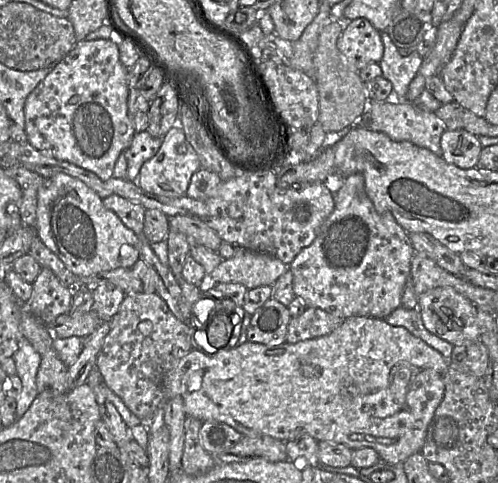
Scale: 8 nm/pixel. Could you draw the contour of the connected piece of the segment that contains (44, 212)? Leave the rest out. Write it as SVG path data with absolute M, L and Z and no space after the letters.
M64 173L45 178L38 189L36 235L76 277L88 277L133 266L140 259L141 239L121 219L103 205L103 199L82 181Z

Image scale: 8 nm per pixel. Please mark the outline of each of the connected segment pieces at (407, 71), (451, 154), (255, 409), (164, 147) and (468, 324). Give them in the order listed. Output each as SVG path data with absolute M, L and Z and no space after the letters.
M385 30L380 32L384 46L383 57L379 62L382 77L392 84L393 99L405 100L408 87L418 73L424 58L419 55L416 48L410 55L401 56L398 52L399 48L394 45L389 34Z
M464 129L446 130L441 136L441 157L462 169L476 167L482 145L478 136Z
M354 316L345 319L335 330L325 336L295 344L283 343L279 346L266 346L246 342L214 355L207 355L192 349L164 376L162 390L164 402L174 397L182 398L187 416L203 422L224 423L242 434L243 437L269 436L287 442L298 436L308 435L318 442L343 444L354 451L360 448L372 448L379 454L382 461L388 464L402 464L409 456L420 452L425 443L428 426L444 397L444 376L448 366L449 360L423 340L412 335L407 329L391 326L384 319Z
M173 127L165 135L158 152L142 165L135 183L155 195L181 197L185 196L192 175L201 167L199 157L184 132Z
M437 287L418 297L418 310L425 328L432 334L451 343L460 345L465 341L480 339L477 324L478 307L465 296L449 287Z

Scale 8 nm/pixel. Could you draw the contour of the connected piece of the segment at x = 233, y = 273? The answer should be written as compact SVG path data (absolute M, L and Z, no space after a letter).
M239 248L233 257L222 260L209 276L216 283L238 283L253 289L273 286L288 266L272 255Z

